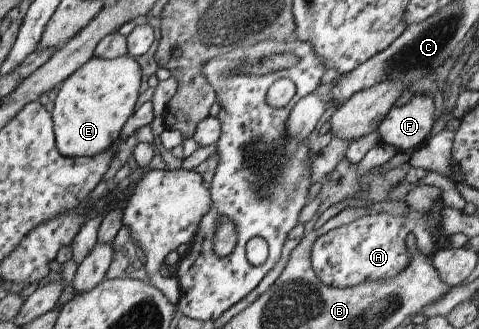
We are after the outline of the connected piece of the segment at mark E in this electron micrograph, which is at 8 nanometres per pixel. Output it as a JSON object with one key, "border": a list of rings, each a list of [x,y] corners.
{"border":[[[129,54],[114,60],[93,57],[78,68],[59,86],[51,113],[56,150],[62,157],[77,159],[97,156],[112,148],[118,136],[122,136],[124,124],[134,114],[143,82],[142,70]]]}

